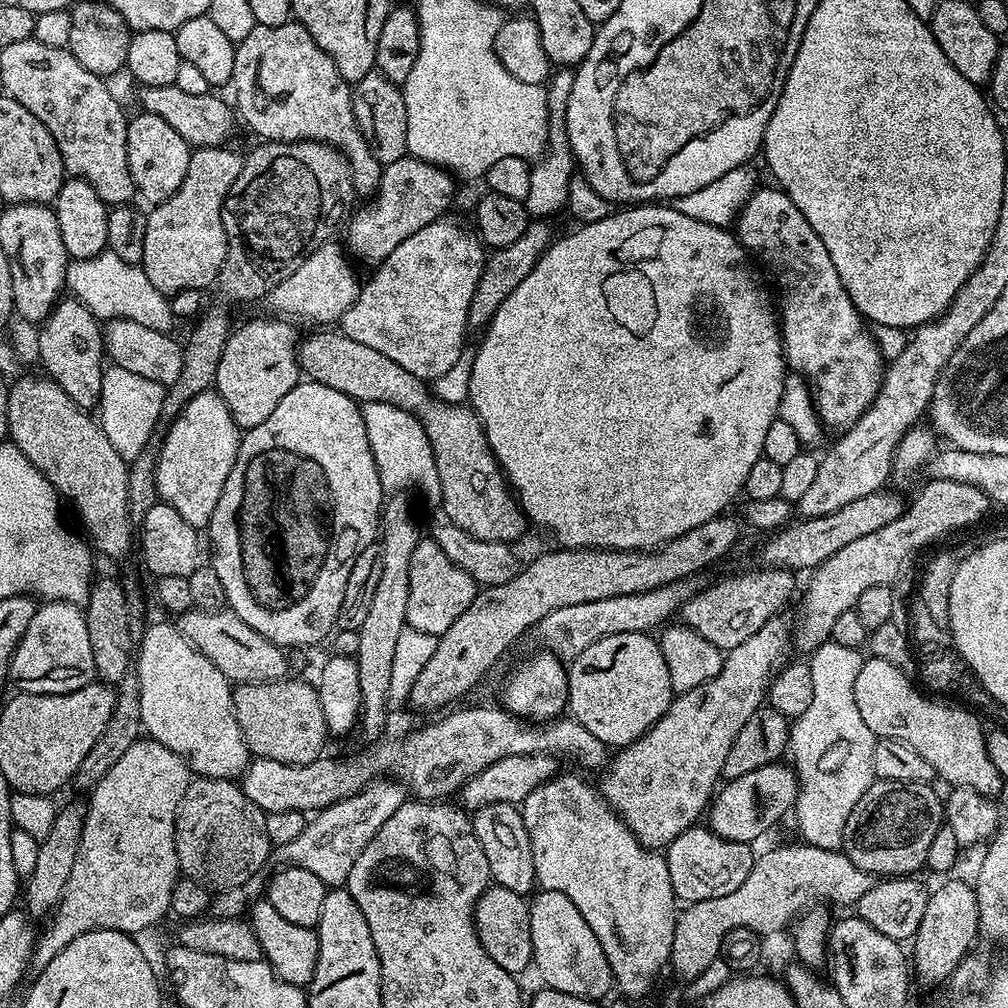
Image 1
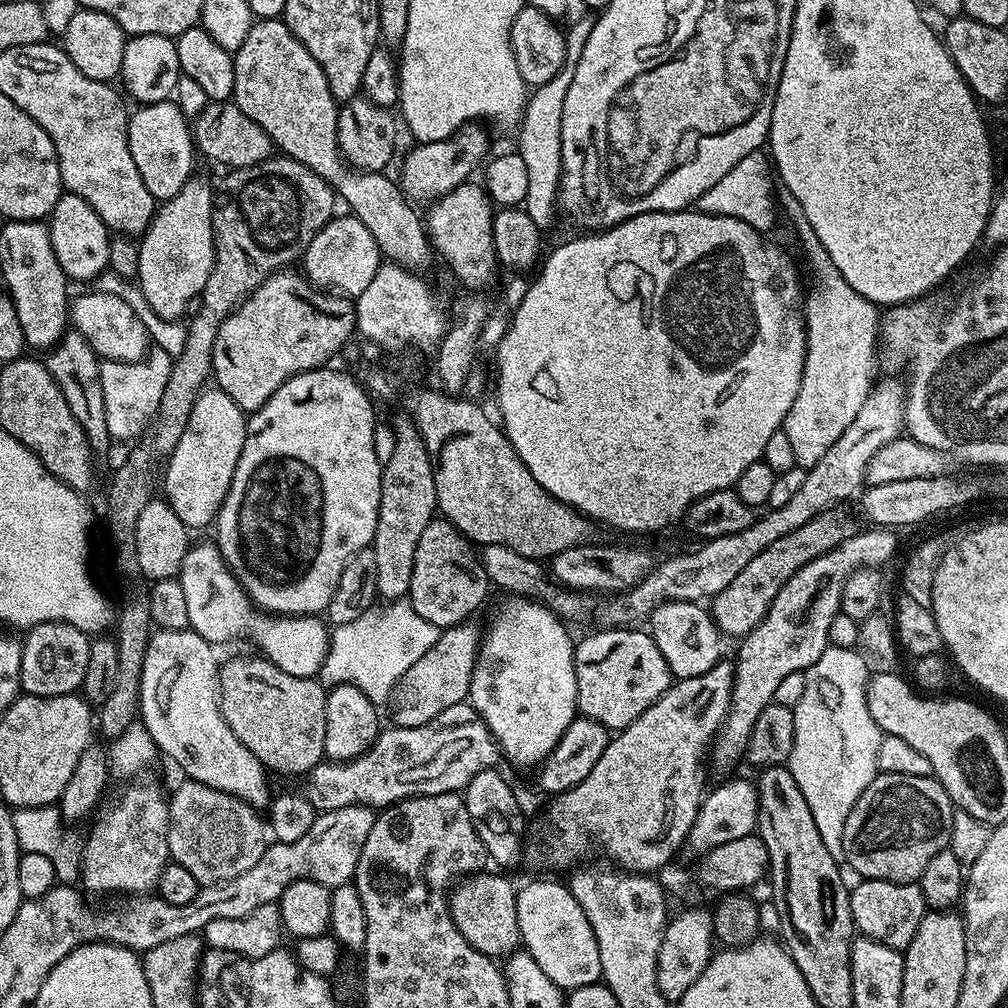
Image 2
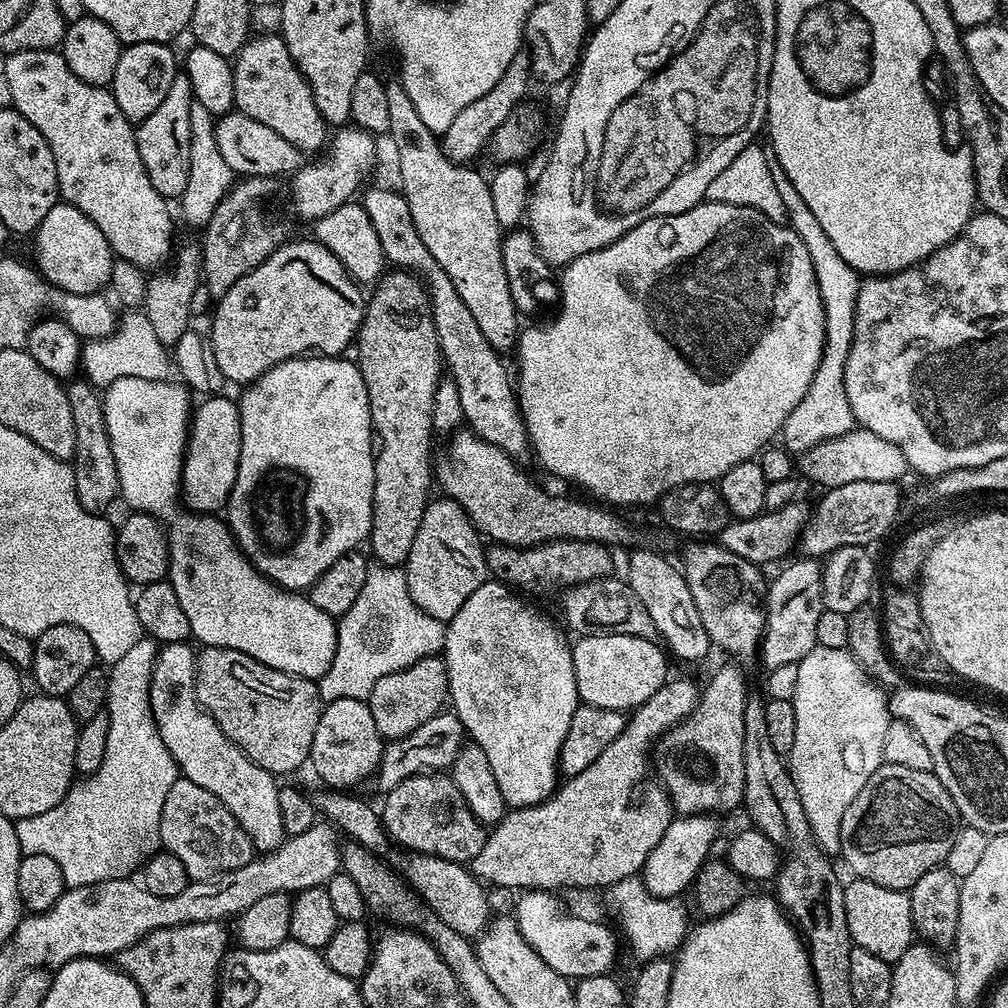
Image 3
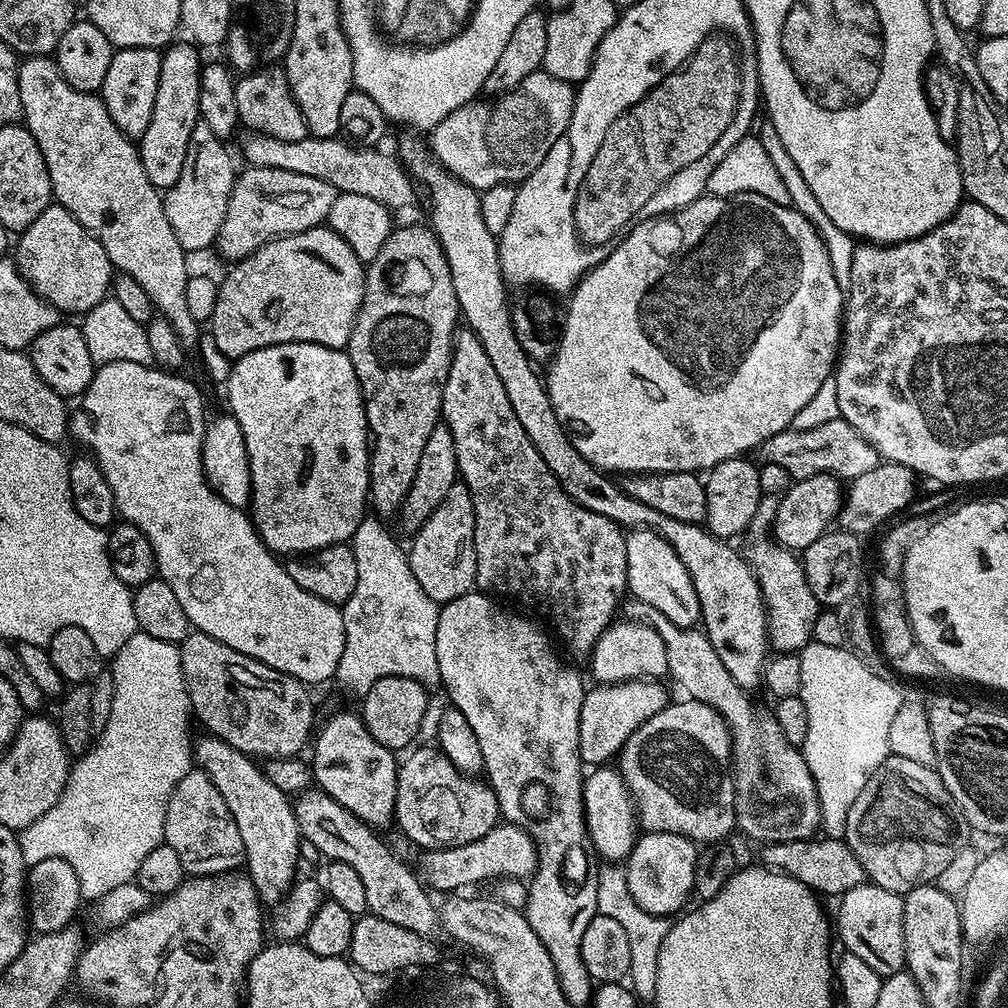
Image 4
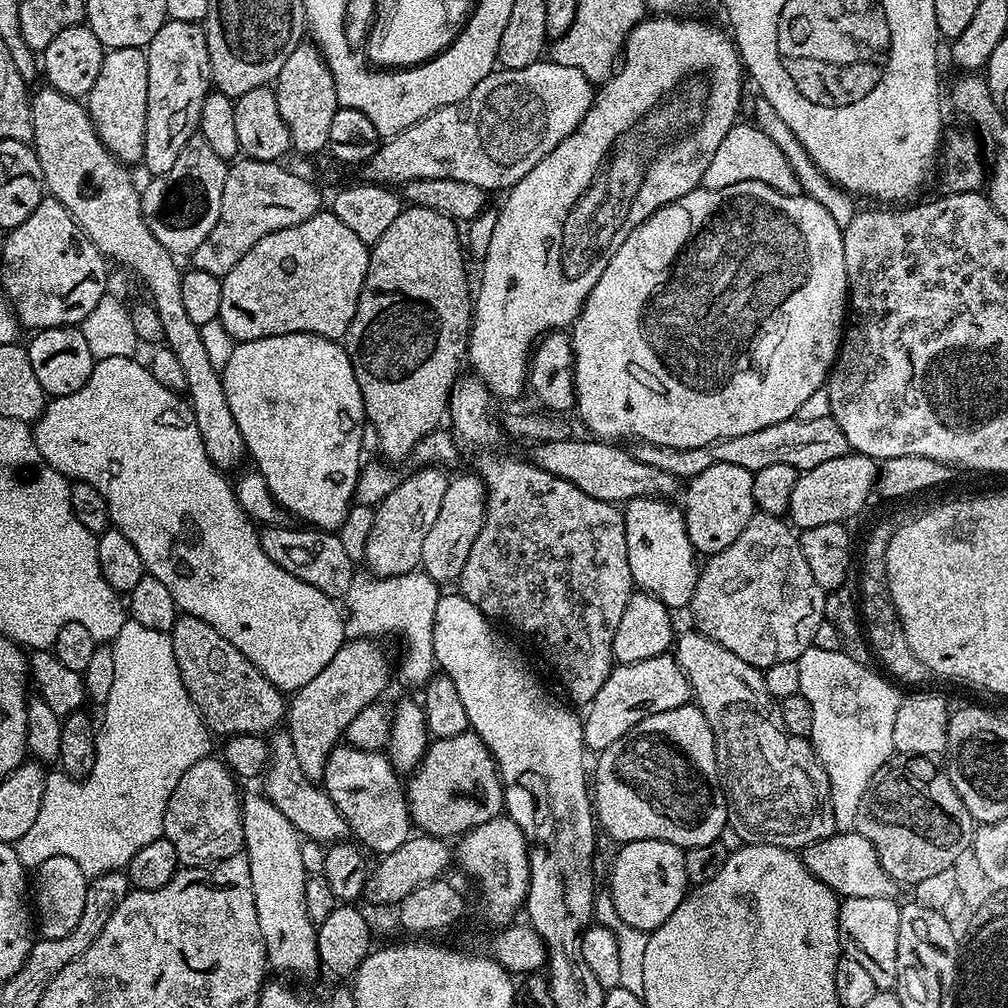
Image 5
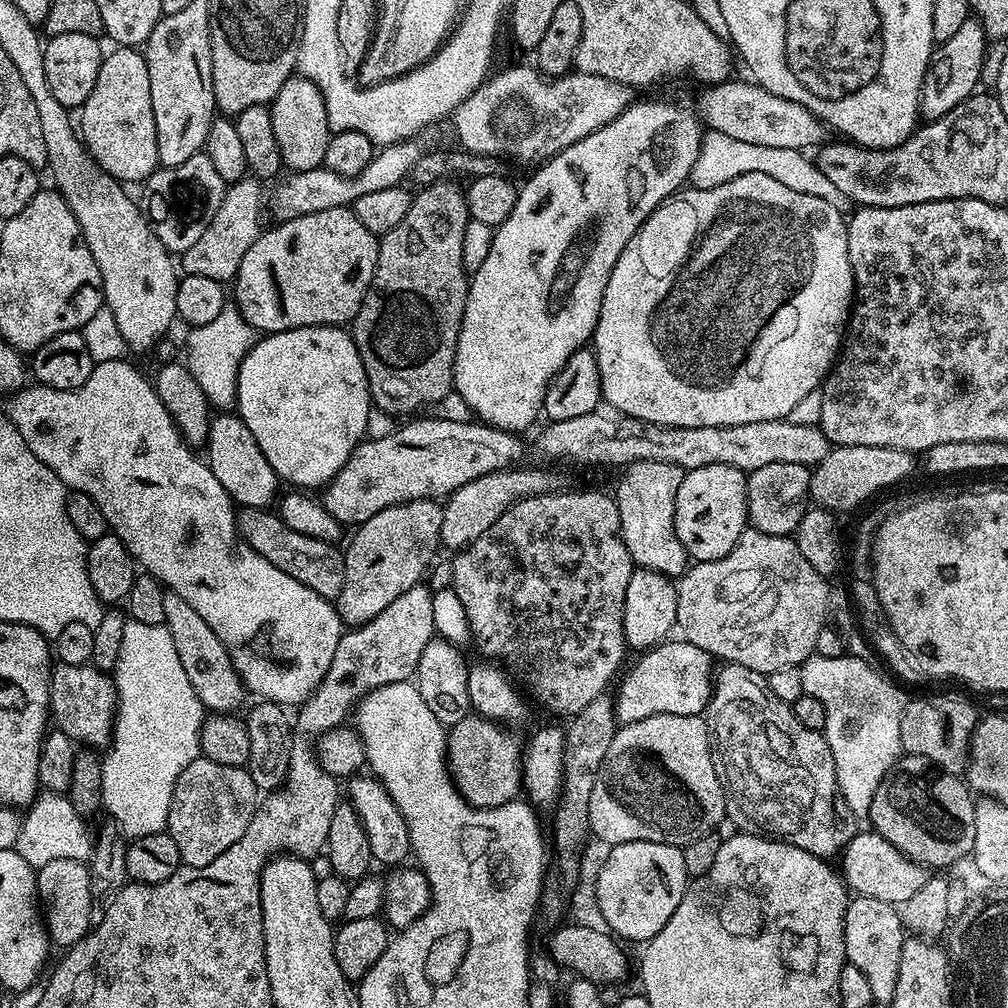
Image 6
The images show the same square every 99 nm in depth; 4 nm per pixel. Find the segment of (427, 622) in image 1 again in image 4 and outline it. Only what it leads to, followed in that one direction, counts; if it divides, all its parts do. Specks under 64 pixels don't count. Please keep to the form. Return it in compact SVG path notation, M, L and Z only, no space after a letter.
M457 482L439 502L436 509L411 537L412 549L407 549L408 565L418 578L418 586L438 606L449 604L454 598L473 591L476 583L476 551L474 550L474 502L470 490Z

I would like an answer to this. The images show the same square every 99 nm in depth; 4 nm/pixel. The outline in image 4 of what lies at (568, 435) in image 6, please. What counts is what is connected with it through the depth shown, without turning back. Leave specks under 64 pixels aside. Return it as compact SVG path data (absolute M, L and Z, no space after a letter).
M841 419L808 430L786 428L783 432L766 438L766 442L758 449L758 455L763 463L784 467L792 475L793 481L825 473L841 481L851 482L869 470L874 470L882 460L874 446L870 446L870 442L866 442L866 438L862 438L862 434L858 434L850 422Z

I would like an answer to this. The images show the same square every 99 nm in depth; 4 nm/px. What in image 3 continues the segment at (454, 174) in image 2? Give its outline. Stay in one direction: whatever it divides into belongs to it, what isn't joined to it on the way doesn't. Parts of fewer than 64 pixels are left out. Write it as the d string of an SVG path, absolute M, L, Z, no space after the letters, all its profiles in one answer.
M521 50L513 57L510 66L506 66L502 78L498 78L498 82L494 82L494 86L490 86L482 98L470 102L470 106L466 106L466 110L461 110L458 118L450 122L448 129L442 133L444 153L457 162L472 162L479 154L480 147L483 144L485 147L492 133L498 130L498 126L502 126L502 122L506 122L506 118L510 118L514 109L527 97L524 95L528 92L528 80L532 79L532 62L528 59L527 51Z

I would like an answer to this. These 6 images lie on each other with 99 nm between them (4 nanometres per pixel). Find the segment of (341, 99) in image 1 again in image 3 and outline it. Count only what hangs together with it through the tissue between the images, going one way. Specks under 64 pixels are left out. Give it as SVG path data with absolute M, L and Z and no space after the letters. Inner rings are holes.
M279 34L255 36L234 57L232 73L235 107L242 114L254 118L254 122L270 126L270 130L286 138L286 142L291 142L301 152L311 154L320 147L321 151L329 139L330 128L324 123L322 114L318 114L314 94L300 72L300 67L296 65L294 58L290 58L284 37ZM367 188L363 189L362 203L366 214L370 214L370 222L374 222L378 242L382 242L385 261L397 269L415 274L427 287L440 355L446 365L447 375L458 388L463 423L513 460L523 461L523 456L530 452L528 431L524 425L524 415L520 412L513 377L508 377L500 361L503 360L501 353L490 346L490 342L486 342L474 314L470 314L458 290L454 290L450 274L438 266L434 254L426 250L426 242L418 238L418 230L414 230L414 218L410 218L410 206L406 206L404 193L399 190L391 192L388 188Z

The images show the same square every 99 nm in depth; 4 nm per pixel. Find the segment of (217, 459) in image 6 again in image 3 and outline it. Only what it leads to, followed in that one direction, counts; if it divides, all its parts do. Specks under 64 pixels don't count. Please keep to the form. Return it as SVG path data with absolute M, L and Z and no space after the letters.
M56 50L9 52L2 62L6 66L6 82L12 95L11 107L18 109L40 131L54 154L60 200L82 210L82 214L102 230L102 238L106 238L119 259L134 262L134 266L145 270L159 269L174 252L172 216L168 213L170 204L158 194L158 190L154 190L154 186L150 186L146 166L142 166L142 154L138 154L136 128L126 114L118 110L118 102L114 102L111 91L107 87L82 82Z

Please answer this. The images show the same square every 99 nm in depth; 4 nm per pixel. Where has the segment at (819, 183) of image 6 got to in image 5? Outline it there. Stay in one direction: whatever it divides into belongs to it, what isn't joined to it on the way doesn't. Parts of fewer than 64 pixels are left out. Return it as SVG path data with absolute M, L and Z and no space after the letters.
M737 122L726 138L722 138L714 158L710 158L702 184L705 188L725 188L747 180L766 182L766 186L774 186L774 190L787 196L799 196L802 192L794 170L790 170L786 154L782 154L782 150L778 150L778 146L774 146L774 142L770 142L770 138L755 123Z

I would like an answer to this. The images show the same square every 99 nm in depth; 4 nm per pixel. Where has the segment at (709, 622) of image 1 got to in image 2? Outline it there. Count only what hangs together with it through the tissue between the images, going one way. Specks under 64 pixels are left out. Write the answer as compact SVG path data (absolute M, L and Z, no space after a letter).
M843 507L831 508L828 512L818 514L806 522L806 526L798 526L798 530L790 530L790 534L782 534L778 542L770 542L762 554L754 554L742 574L726 586L717 596L711 597L710 615L716 627L720 629L725 637L736 636L743 638L748 633L753 632L762 622L762 618L768 613L768 607L774 602L778 590L786 586L786 582L806 562L834 550L846 538L855 536L858 525L852 521L852 516L848 512L843 512Z

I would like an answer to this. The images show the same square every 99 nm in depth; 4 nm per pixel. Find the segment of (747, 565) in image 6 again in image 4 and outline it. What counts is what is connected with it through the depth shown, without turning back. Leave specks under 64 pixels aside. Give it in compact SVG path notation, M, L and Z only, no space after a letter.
M762 494L758 502L758 510L754 510L754 518L748 523L746 533L747 539L752 541L748 544L746 559L752 571L756 573L756 580L760 583L760 594L764 598L764 606L768 609L768 643L777 653L791 652L799 653L805 644L812 640L814 622L822 611L822 605L816 601L814 590L810 590L810 582L804 573L804 566L801 557L795 551L785 548L770 535L773 531L775 515L778 512L780 498L774 495Z

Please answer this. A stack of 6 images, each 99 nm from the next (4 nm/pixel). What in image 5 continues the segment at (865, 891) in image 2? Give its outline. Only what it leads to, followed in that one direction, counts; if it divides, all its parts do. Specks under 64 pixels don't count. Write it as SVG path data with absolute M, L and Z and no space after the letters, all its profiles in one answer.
M846 896L840 900L838 930L840 951L854 958L874 978L877 990L892 990L898 978L898 918L900 904L891 896L882 898L854 898Z

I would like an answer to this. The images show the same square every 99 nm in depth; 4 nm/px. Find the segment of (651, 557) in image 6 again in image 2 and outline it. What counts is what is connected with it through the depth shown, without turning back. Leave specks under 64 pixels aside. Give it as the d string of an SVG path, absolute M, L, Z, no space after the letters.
M668 600L659 604L650 617L650 635L652 641L662 650L662 658L666 658L668 668L676 680L694 678L698 674L706 674L715 664L721 663L720 640L722 633L712 621L709 609L695 600Z

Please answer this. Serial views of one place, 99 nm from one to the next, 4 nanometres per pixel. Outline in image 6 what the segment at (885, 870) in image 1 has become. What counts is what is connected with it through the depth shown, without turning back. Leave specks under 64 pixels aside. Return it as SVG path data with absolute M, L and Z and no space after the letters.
M900 766L889 772L886 778L882 778L882 782L878 786L878 790L874 790L874 798L870 802L868 824L871 831L886 838L886 842L890 842L890 846L894 846L914 862L923 864L929 870L944 870L940 868L948 870L957 862L963 861L974 846L976 800L967 783L959 775L943 770L933 770L928 766L920 767L924 768Z

